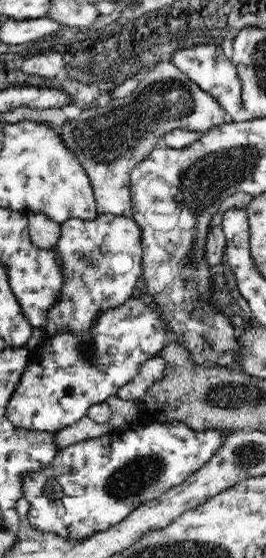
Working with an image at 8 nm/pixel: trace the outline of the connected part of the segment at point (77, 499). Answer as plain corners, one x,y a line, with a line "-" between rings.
184,422
153,423
136,430
130,427
114,429
114,431
96,437
96,441
82,440
66,446
57,452
52,463
36,473
24,473
22,477
23,498
28,500
28,521
32,527
42,533
55,533
58,537
76,541
86,539
94,533
110,529
124,521
133,509
144,501
152,501
162,497
168,489
180,485
211,461
216,449
226,441
226,435
232,430
207,429
196,431

